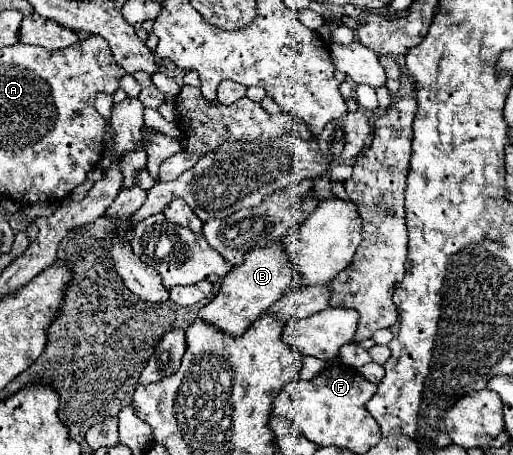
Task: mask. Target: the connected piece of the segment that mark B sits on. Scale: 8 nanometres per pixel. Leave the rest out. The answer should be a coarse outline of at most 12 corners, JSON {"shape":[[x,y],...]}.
{"shape":[[282,241],[248,253],[198,319],[240,337],[296,289]]}

